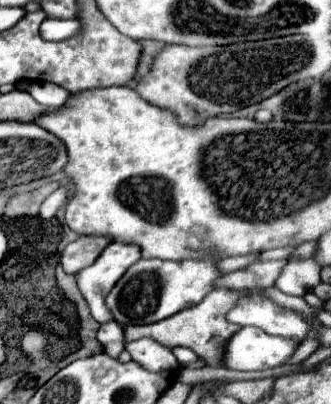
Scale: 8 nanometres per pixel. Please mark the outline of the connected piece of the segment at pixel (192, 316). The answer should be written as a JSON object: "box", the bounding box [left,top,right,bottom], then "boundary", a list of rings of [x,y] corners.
{"box":[124,288,242,366],"boundary":[[[218,288],[214,290],[210,296],[206,296],[200,304],[190,306],[166,320],[154,322],[154,324],[146,324],[146,326],[130,326],[124,332],[126,342],[130,340],[138,340],[138,338],[152,338],[156,342],[160,342],[162,346],[168,348],[186,347],[194,350],[200,358],[204,358],[210,366],[220,364],[220,356],[224,352],[224,346],[228,342],[228,338],[238,330],[236,324],[230,324],[226,320],[226,314],[230,312],[230,308],[234,308],[236,300],[232,296],[242,296],[242,292],[238,290],[230,290],[230,288]]]}

